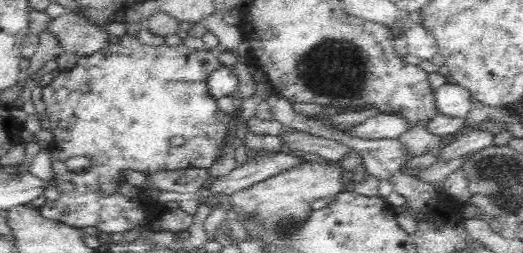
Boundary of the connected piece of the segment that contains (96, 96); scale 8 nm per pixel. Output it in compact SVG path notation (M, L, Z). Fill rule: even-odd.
M123 36L120 38L119 42L115 44L109 44L103 50L96 51L95 53L89 54L88 56L81 56L75 64L75 67L61 72L57 77L51 81L47 86L42 89L42 98L46 105L46 112L49 116L49 132L53 134L53 145L49 147L49 154L51 155L53 175L57 179L59 190L61 196L55 200L45 200L43 203L42 213L44 217L49 219L54 219L57 221L65 222L75 226L77 228L82 227L97 227L99 231L104 231L108 234L114 233L124 233L126 231L132 230L134 227L141 227L147 225L150 221L158 218L165 209L161 206L157 206L155 203L145 203L145 205L137 206L131 204L131 199L125 197L118 193L117 189L121 181L123 181L122 172L127 170L133 170L137 172L145 173L146 175L153 175L157 171L175 171L177 169L209 169L221 155L222 146L226 143L225 133L227 126L229 125L229 115L227 112L223 112L221 108L217 106L217 99L215 99L211 94L208 93L209 88L207 87L208 75L219 69L221 67L221 61L219 61L218 53L214 50L208 48L187 48L183 45L145 45L139 42L138 38L135 36ZM171 137L183 137L186 140L185 145L181 148L173 148L169 144L169 139ZM73 157L85 157L91 161L91 165L85 171L81 173L75 173L75 171L69 171L67 168L67 161Z

